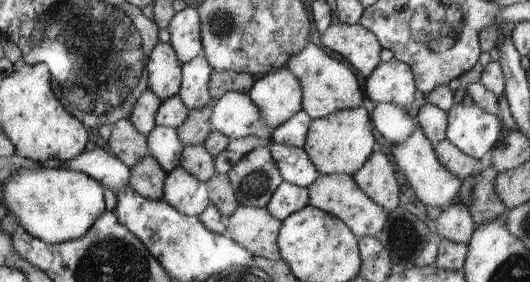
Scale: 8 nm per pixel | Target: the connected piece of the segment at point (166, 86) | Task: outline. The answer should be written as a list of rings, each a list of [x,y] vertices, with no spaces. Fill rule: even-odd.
[[[160,42],[151,51],[149,64],[147,64],[149,89],[161,100],[177,95],[181,90],[182,65],[175,48],[168,42]]]

